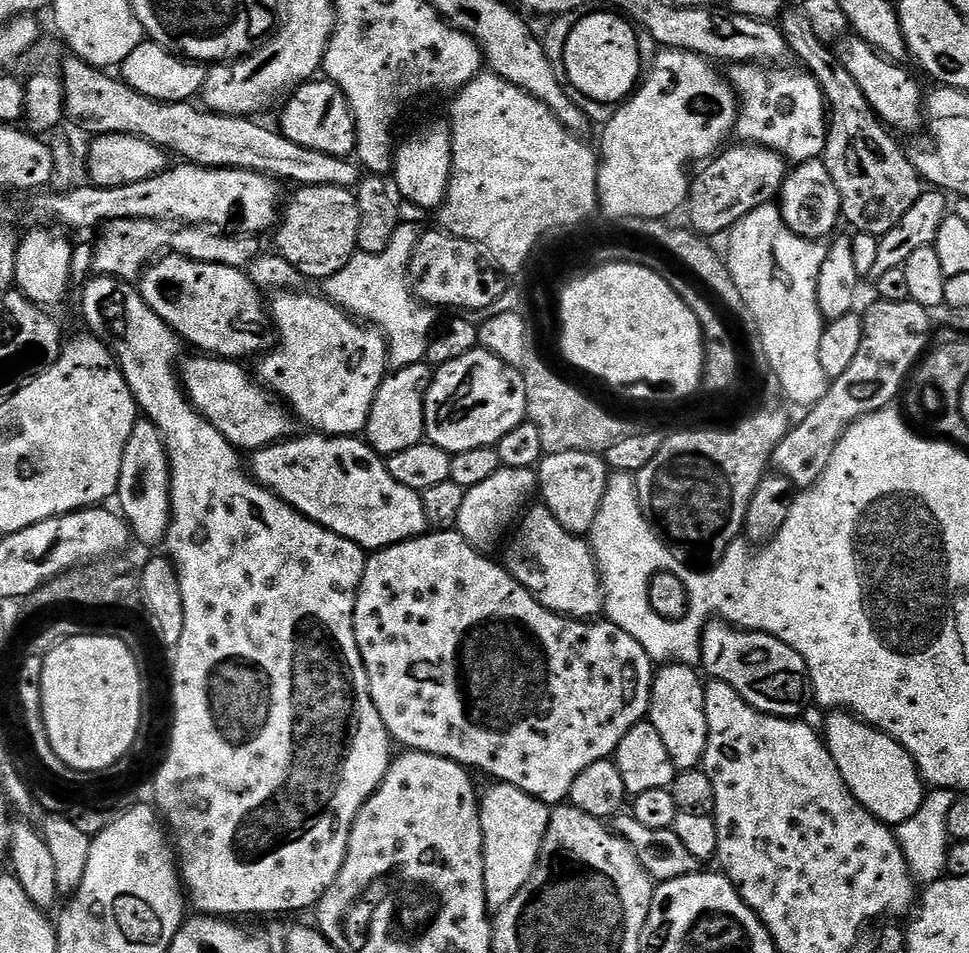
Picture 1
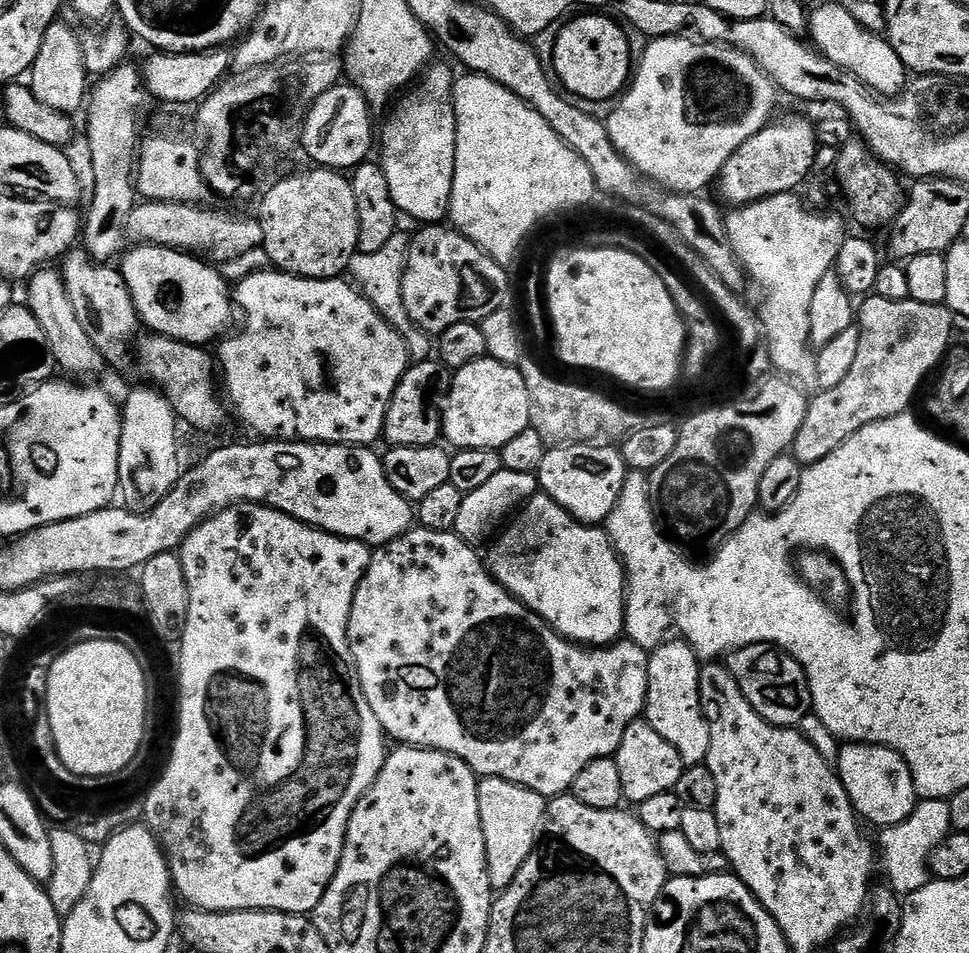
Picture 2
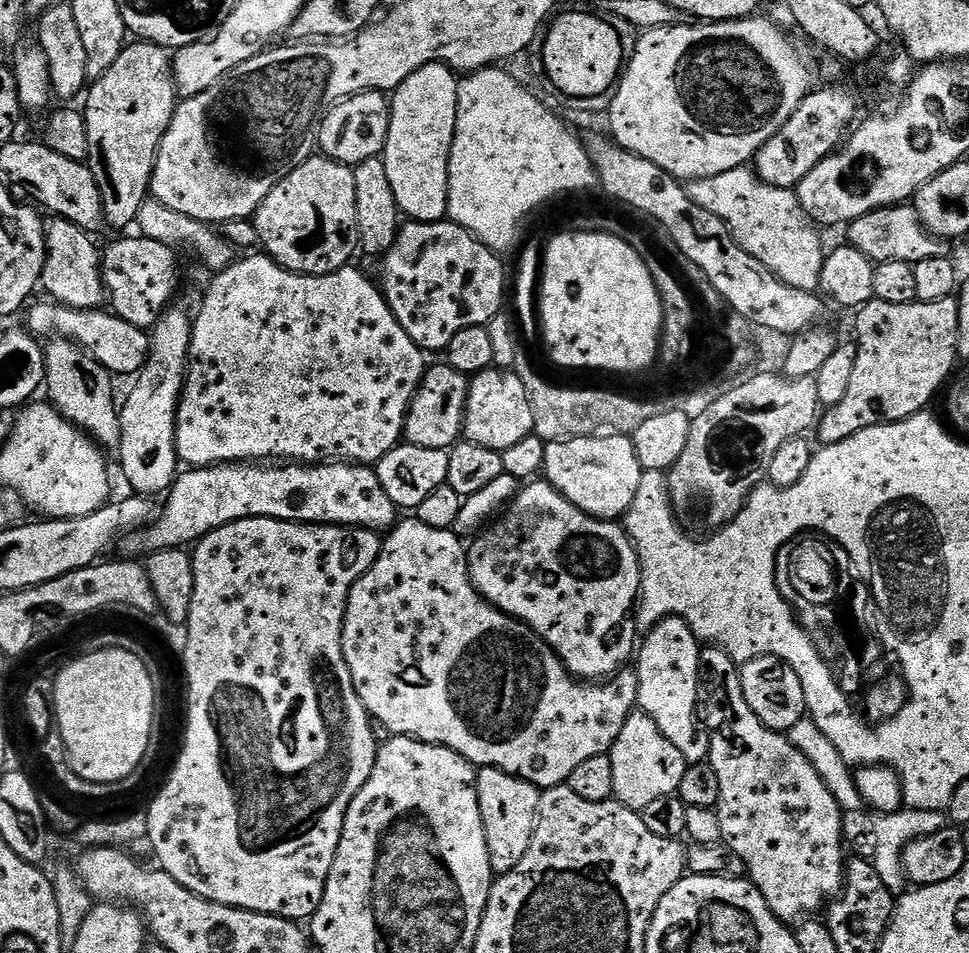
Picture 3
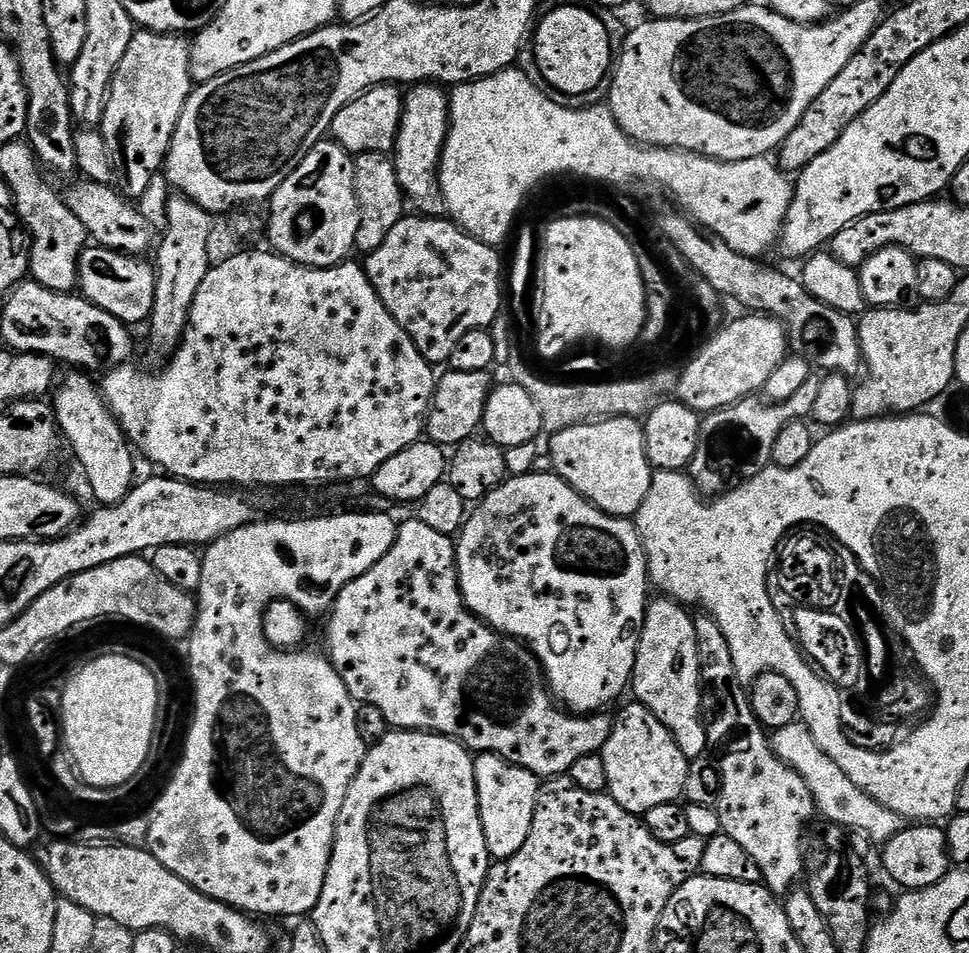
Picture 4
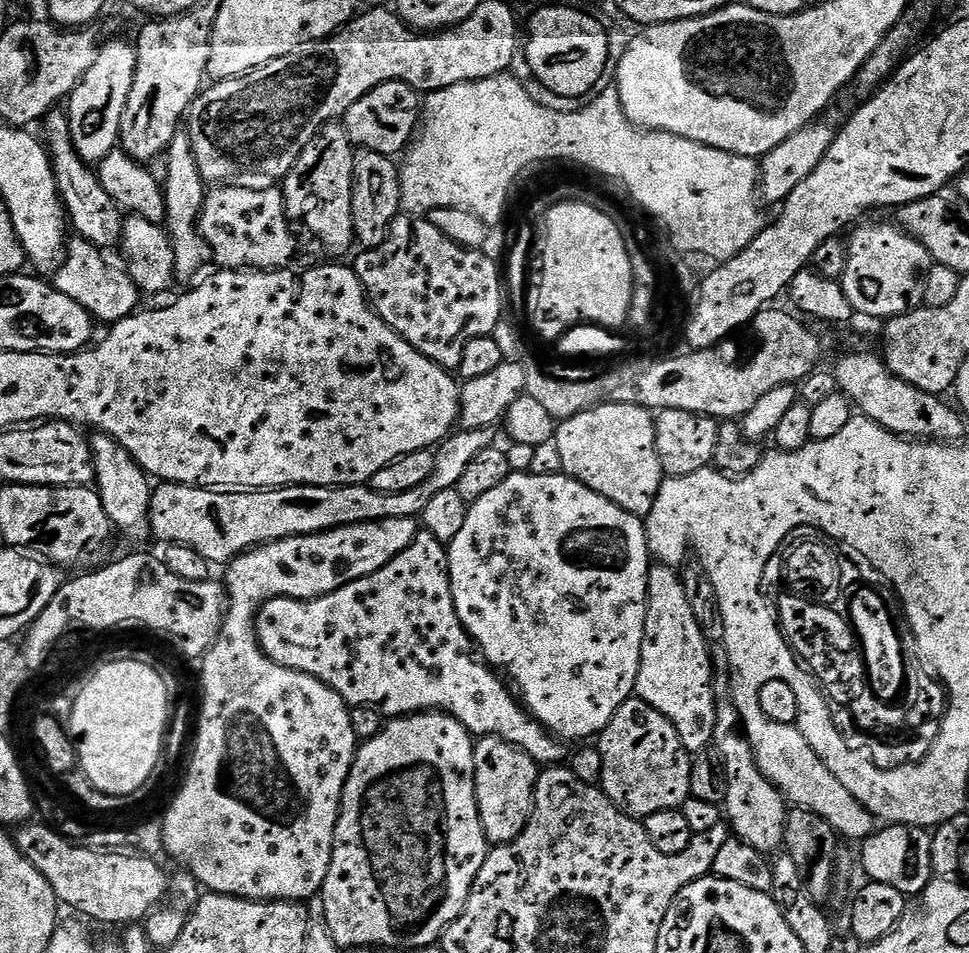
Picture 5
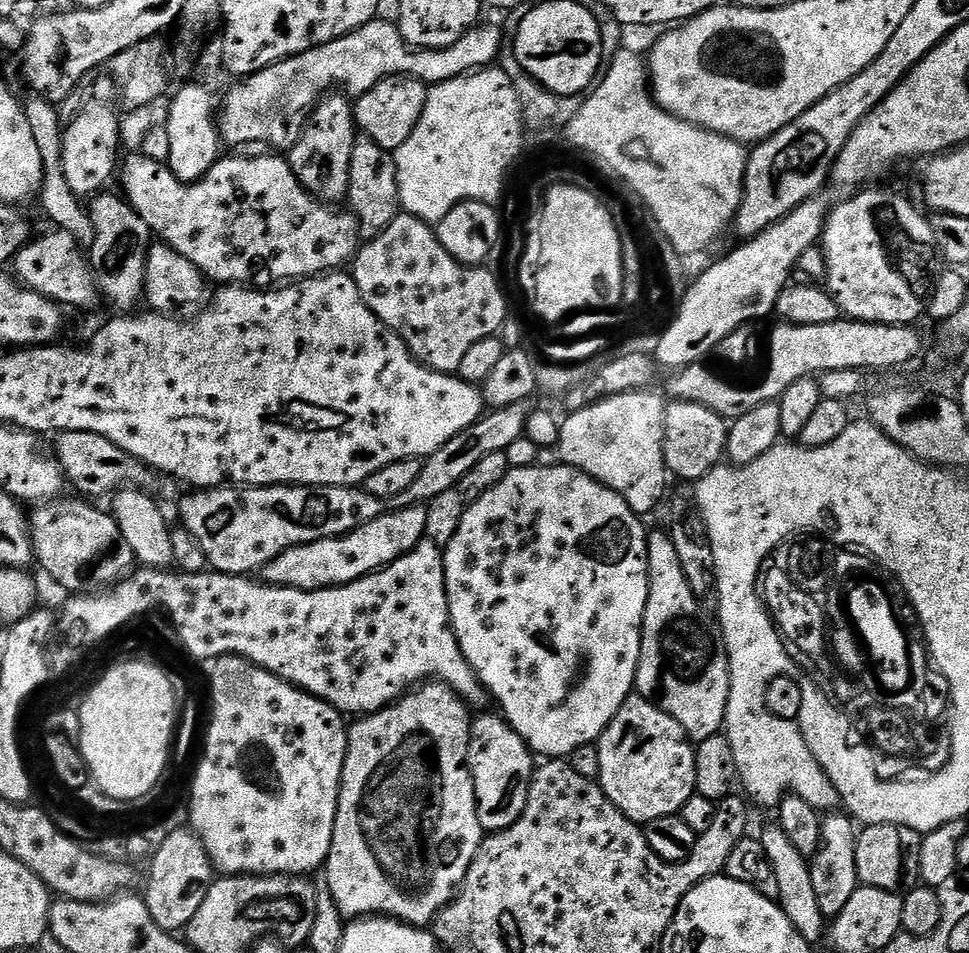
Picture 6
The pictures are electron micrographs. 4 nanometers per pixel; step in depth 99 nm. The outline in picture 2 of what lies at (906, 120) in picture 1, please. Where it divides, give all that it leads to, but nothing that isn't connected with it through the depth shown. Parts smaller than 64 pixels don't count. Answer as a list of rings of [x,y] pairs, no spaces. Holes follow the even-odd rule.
[[[843,3],[820,4],[816,9],[812,8],[807,31],[812,34],[811,43],[820,55],[844,72],[854,74],[854,78],[870,86],[870,90],[874,90],[878,96],[896,96],[908,87],[910,73],[891,42],[879,32],[866,30],[866,26],[862,26],[862,22],[858,22],[858,18],[854,18]]]

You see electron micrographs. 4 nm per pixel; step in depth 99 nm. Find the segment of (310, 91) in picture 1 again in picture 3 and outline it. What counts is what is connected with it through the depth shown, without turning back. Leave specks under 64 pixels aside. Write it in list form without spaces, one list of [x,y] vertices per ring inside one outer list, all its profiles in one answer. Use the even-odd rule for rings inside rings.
[[[379,90],[359,92],[357,96],[340,101],[324,115],[324,121],[320,124],[319,151],[328,159],[349,166],[380,156],[387,140],[387,131],[390,130],[389,101],[389,97]]]

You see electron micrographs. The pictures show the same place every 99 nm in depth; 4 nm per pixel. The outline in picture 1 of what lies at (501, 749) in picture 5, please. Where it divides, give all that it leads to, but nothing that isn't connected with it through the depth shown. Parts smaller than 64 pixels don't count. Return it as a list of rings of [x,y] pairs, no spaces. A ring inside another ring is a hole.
[[[499,782],[491,785],[488,793],[479,797],[480,829],[484,847],[484,889],[489,913],[502,911],[518,895],[518,890],[530,882],[546,838],[550,819],[549,805],[538,798]]]

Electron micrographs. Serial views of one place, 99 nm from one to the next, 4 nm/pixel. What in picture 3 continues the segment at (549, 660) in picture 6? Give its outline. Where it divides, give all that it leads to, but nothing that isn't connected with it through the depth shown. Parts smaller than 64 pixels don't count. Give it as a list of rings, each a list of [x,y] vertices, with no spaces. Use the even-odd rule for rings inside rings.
[[[536,478],[525,483],[502,515],[472,542],[468,548],[468,569],[480,595],[508,616],[529,624],[556,651],[573,676],[600,682],[633,659],[638,644],[633,616],[640,595],[640,559],[619,523],[599,520],[578,510],[547,480]]]

